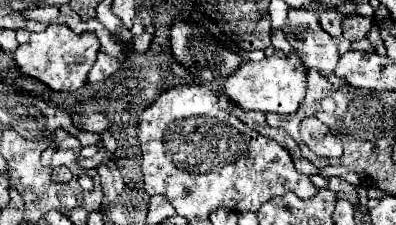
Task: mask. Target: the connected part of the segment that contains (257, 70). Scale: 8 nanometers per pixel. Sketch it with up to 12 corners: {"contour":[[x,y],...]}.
{"contour":[[298,52],[242,62],[224,94],[244,110],[292,114],[306,96]]}

